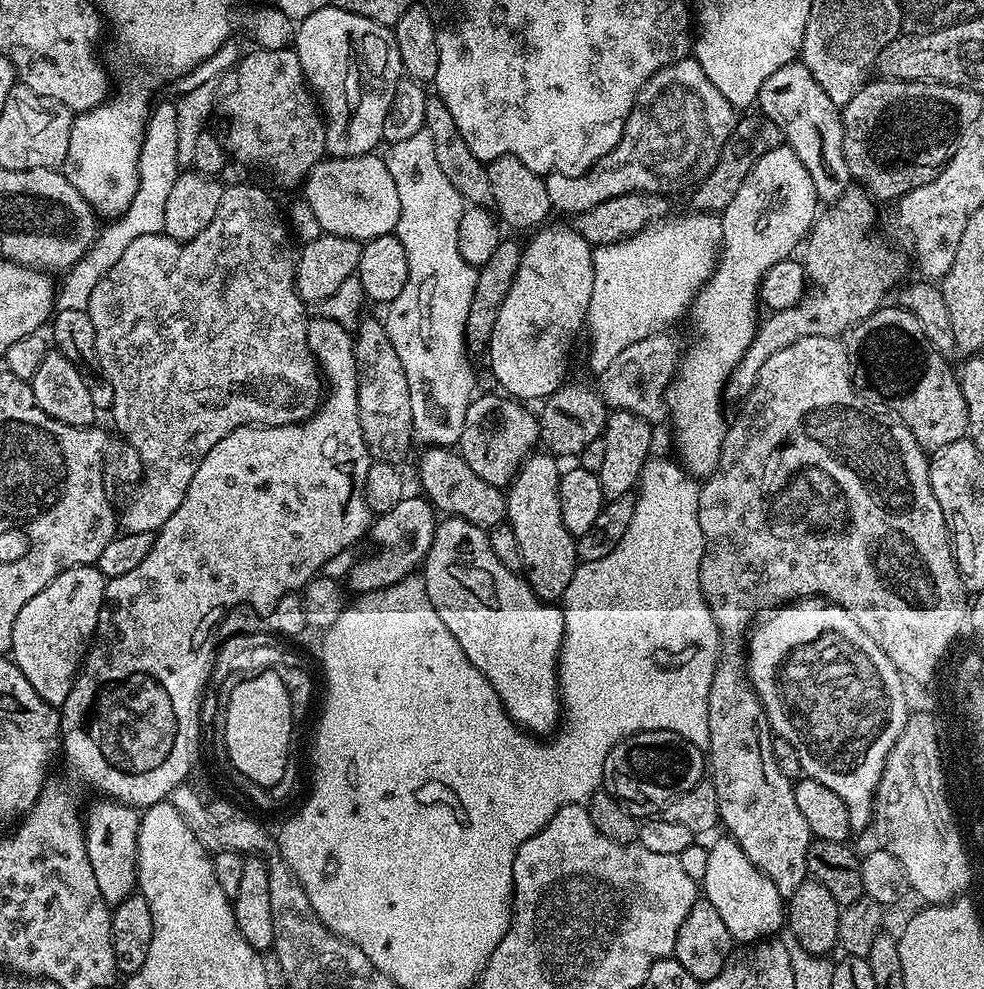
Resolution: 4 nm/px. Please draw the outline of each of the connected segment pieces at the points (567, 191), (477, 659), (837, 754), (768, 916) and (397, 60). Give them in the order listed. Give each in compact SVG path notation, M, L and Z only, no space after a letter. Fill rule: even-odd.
M685 58L676 60L668 68L663 68L655 72L646 82L646 86L642 86L642 90L636 96L636 101L632 107L632 112L628 116L628 120L624 123L624 133L618 142L618 146L614 146L614 150L610 150L610 154L603 156L598 163L588 172L583 172L580 176L567 176L566 174L558 174L557 172L549 172L543 177L546 184L547 193L550 196L550 202L556 212L569 212L575 214L577 212L585 212L590 210L590 206L598 206L598 202L606 202L606 198L618 198L627 192L643 192L645 194L660 194L672 184L672 188L676 192L691 189L693 186L700 183L710 169L718 162L718 154L722 150L722 146L726 142L726 138L730 138L730 134L734 130L738 119L737 109L733 108L732 104L718 94L717 88L714 87L714 82L710 82L710 78L706 78L706 70L702 70L702 66L698 66L695 58Z
M457 516L441 519L436 525L434 542L422 565L424 589L438 610L438 618L446 622L446 630L458 638L458 646L470 662L494 686L494 694L502 702L508 717L525 732L544 738L557 731L562 720L560 702L560 647L564 641L564 609L538 599L523 575L506 570L490 550L487 531Z
M801 598L769 611L751 629L746 640L746 675L773 733L786 738L798 750L804 776L822 782L822 786L834 790L846 802L853 833L867 829L872 822L872 803L886 758L910 715L908 696L904 693L906 681L894 662L858 626L854 614L823 598Z
M723 839L714 841L708 848L710 859L706 865L706 878L702 881L703 899L718 910L733 941L745 945L775 937L786 924L786 904L778 886L774 886L774 882L770 882L770 878L766 878L766 874L742 854L736 840Z
M325 6L299 21L294 32L294 51L302 62L304 78L314 93L326 121L326 152L329 157L362 156L377 151L376 143L384 140L384 123L404 76L402 58L398 54L396 33L391 27L350 14L341 8Z

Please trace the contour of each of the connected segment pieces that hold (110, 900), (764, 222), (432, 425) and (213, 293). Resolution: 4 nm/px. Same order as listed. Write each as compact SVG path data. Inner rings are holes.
M107 798L97 799L97 804L86 812L84 825L84 849L88 855L90 866L94 866L94 879L98 882L98 890L102 890L102 898L109 906L121 904L127 896L137 891L136 882L136 855L138 854L138 826L140 825L140 812L129 808L126 804L118 804L115 800Z
M781 146L770 150L766 154L762 154L762 158L758 158L758 162L754 162L754 166L746 174L746 178L741 180L738 186L738 194L734 194L734 198L730 202L730 206L726 206L720 216L722 222L722 230L724 231L724 243L720 250L720 255L716 262L716 269L712 272L712 277L705 282L700 288L700 292L692 300L690 309L690 317L692 316L692 332L696 337L692 340L692 345L683 349L680 357L680 364L676 367L676 375L672 377L672 384L668 387L668 395L666 403L668 405L668 420L672 424L672 436L676 439L676 452L679 463L685 472L690 476L697 478L706 478L718 466L718 458L722 454L722 442L724 441L724 433L726 431L726 419L724 420L724 404L726 405L726 389L728 380L732 376L732 371L738 366L740 359L746 354L746 350L750 346L750 342L756 337L756 329L758 327L758 315L756 316L756 308L758 309L758 297L760 295L760 283L762 278L770 270L770 266L774 266L778 262L789 259L793 255L792 252L801 247L802 241L812 231L813 223L818 215L818 201L816 199L816 191L814 190L814 182L810 182L810 174L806 174L806 166L802 166L802 162L798 162L798 154L794 154L794 150L787 146Z
M428 131L414 134L410 138L406 138L406 142L398 142L391 145L387 150L389 152L386 153L386 161L398 188L399 201L401 202L401 217L398 218L394 235L402 242L402 246L406 246L408 261L410 262L410 274L406 286L402 286L402 294L398 294L398 298L394 298L391 304L387 305L388 317L383 317L382 323L385 330L390 334L390 342L394 342L394 351L397 352L398 358L402 361L402 370L406 370L406 382L410 385L410 414L412 415L413 437L419 443L421 440L424 446L456 446L459 445L462 438L462 422L466 422L466 410L471 406L478 392L476 376L472 373L471 362L468 361L470 359L468 344L464 340L466 316L470 314L470 300L474 298L477 269L472 268L470 262L466 262L466 258L462 258L462 254L458 254L458 222L462 222L466 201L464 197L458 194L458 190L454 190L454 186L450 186L450 178L446 178L446 174L442 174L442 170L438 167L438 162L434 158L434 142L430 142Z
M241 182L241 183L238 183L238 184L234 184L234 185L231 185L231 186L228 186L228 187L225 187L225 190L224 190L224 193L223 193L223 194L222 194L222 202L221 202L221 203L220 203L220 205L219 205L219 206L218 206L218 214L214 214L214 222L210 222L210 226L206 226L206 230L202 230L202 234L198 234L198 235L197 235L197 236L195 236L195 238L193 238L193 240L185 240L185 241L183 241L183 242L181 242L181 241L178 241L178 240L171 240L171 238L170 238L170 237L168 237L168 236L165 236L165 235L163 235L163 234L157 234L157 235L154 235L154 236L139 236L139 237L138 237L138 238L134 238L134 242L130 242L130 246L126 246L126 250L125 250L125 252L123 252L123 254L122 254L122 258L118 258L118 262L114 262L114 266L110 266L110 270L109 270L109 271L108 271L108 273L106 273L106 275L104 275L104 276L103 276L103 278L101 278L101 280L100 280L100 281L99 281L99 282L98 282L98 286L94 286L94 294L90 294L90 302L89 302L89 303L88 303L88 307L87 307L87 309L88 309L88 313L89 313L89 314L90 314L90 322L94 322L94 338L95 338L95 339L96 339L96 363L97 363L97 364L99 364L99 365L100 365L100 371L101 371L101 373L102 373L102 375L103 375L103 376L105 376L105 378L107 378L107 379L108 379L108 381L109 381L109 382L110 382L110 386L111 386L111 387L112 387L112 389L113 389L113 390L114 390L114 402L113 402L113 403L112 403L112 406L111 406L111 409L110 409L110 415L112 415L112 420L113 420L113 422L114 422L114 423L116 423L116 428L117 428L117 430L118 430L118 431L120 431L120 432L121 432L121 434L122 434L122 435L124 435L124 436L121 436L121 437L123 437L123 439L124 439L124 440L125 440L125 441L126 441L126 443L128 443L128 444L129 444L129 445L130 445L130 446L134 446L134 450L138 450L138 454L139 454L139 455L140 455L140 456L143 456L143 458L144 458L144 479L143 479L143 480L141 480L141 481L140 481L140 483L139 483L139 485L138 485L138 487L137 487L137 488L136 488L136 489L135 489L135 492L134 492L134 495L133 495L133 496L132 496L132 497L131 497L131 499L129 499L129 500L128 500L128 501L127 501L127 503L125 503L125 504L124 504L124 505L123 505L123 508L124 508L124 507L125 507L125 508L124 508L124 512L123 512L123 508L122 508L122 511L121 511L121 512L120 512L120 513L119 513L119 516L118 516L118 524L119 524L119 527L120 527L120 528L121 528L121 529L123 529L123 531L124 531L124 532L133 532L133 533L134 533L134 534L142 534L142 533L143 533L143 532L150 532L150 533L153 533L153 534L155 534L155 533L157 533L157 532L159 532L159 530L160 530L160 527L161 527L161 526L162 526L162 525L163 525L163 524L164 524L164 523L165 523L165 522L166 522L166 518L170 518L170 514L174 514L174 510L178 510L178 506L182 506L182 498L186 498L186 489L188 489L188 488L189 488L189 487L190 487L190 482L191 482L191 481L192 481L192 480L193 480L193 478L194 478L194 474L195 474L195 473L196 473L196 471L198 471L198 466L202 466L202 458L206 458L206 454L210 454L210 450L211 450L211 449L212 449L212 447L214 447L214 445L216 445L216 444L217 444L217 442L218 442L218 441L220 441L220 440L221 440L221 439L222 439L222 438L226 438L226 434L230 434L230 433L231 433L231 432L233 432L233 431L234 431L234 430L238 430L238 429L239 429L239 428L242 428L242 427L245 427L245 426L282 426L282 425L283 425L283 424L298 424L298 423L300 423L300 421L301 421L301 420L306 420L306 419L308 419L308 417L310 417L310 416L313 416L313 414L314 414L314 413L315 413L315 412L316 412L316 410L317 410L317 408L319 408L319 407L320 407L320 401L321 401L321 399L322 399L322 377L321 377L321 375L320 375L320 369L319 369L319 368L317 368L317 367L316 367L316 360L315 360L315 358L313 358L313 356L312 356L312 351L311 351L311 350L310 350L310 346L309 346L309 345L308 345L308 343L307 343L307 342L306 342L306 330L307 330L307 329L308 329L308 321L309 321L309 319L310 319L310 312L309 312L309 309L308 309L308 308L307 308L307 307L306 307L306 305L305 305L305 303L304 303L304 299L303 299L303 298L301 298L301 296L299 296L299 294L298 294L298 293L296 293L296 257L297 257L297 255L298 255L298 248L297 248L297 245L295 245L295 246L294 246L294 245L292 245L292 240L291 240L291 238L290 238L290 237L288 237L288 228L289 228L289 225L288 225L288 224L287 224L287 223L286 223L286 220L285 220L285 224L286 224L286 225L284 225L284 220L283 220L283 218L282 218L282 217L280 217L280 212L279 212L279 210L278 210L278 209L276 209L276 204L275 204L275 202L274 202L274 201L272 201L272 196L271 196L271 194L270 194L270 193L268 193L268 192L263 192L263 190L262 190L262 189L260 189L260 188L255 188L255 186L254 186L254 185L252 185L252 184L248 184L248 183L249 183L249 182Z

